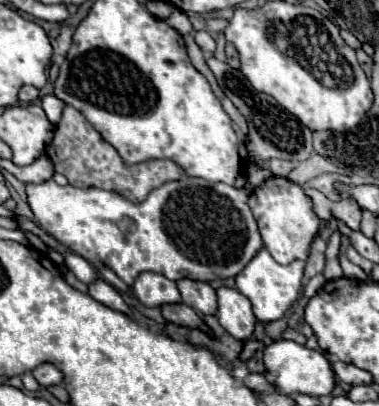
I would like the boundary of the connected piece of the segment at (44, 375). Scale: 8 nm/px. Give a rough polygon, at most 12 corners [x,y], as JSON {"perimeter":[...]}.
{"perimeter":[[50,363],[32,371],[42,387],[60,385],[62,373]]}

